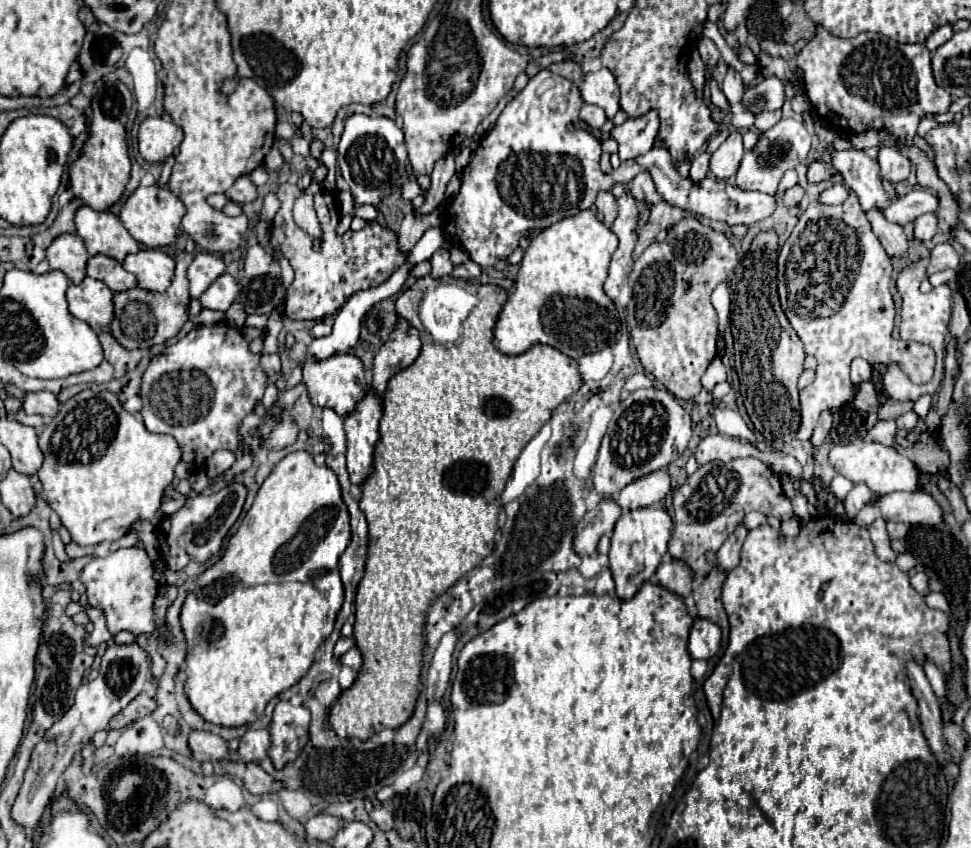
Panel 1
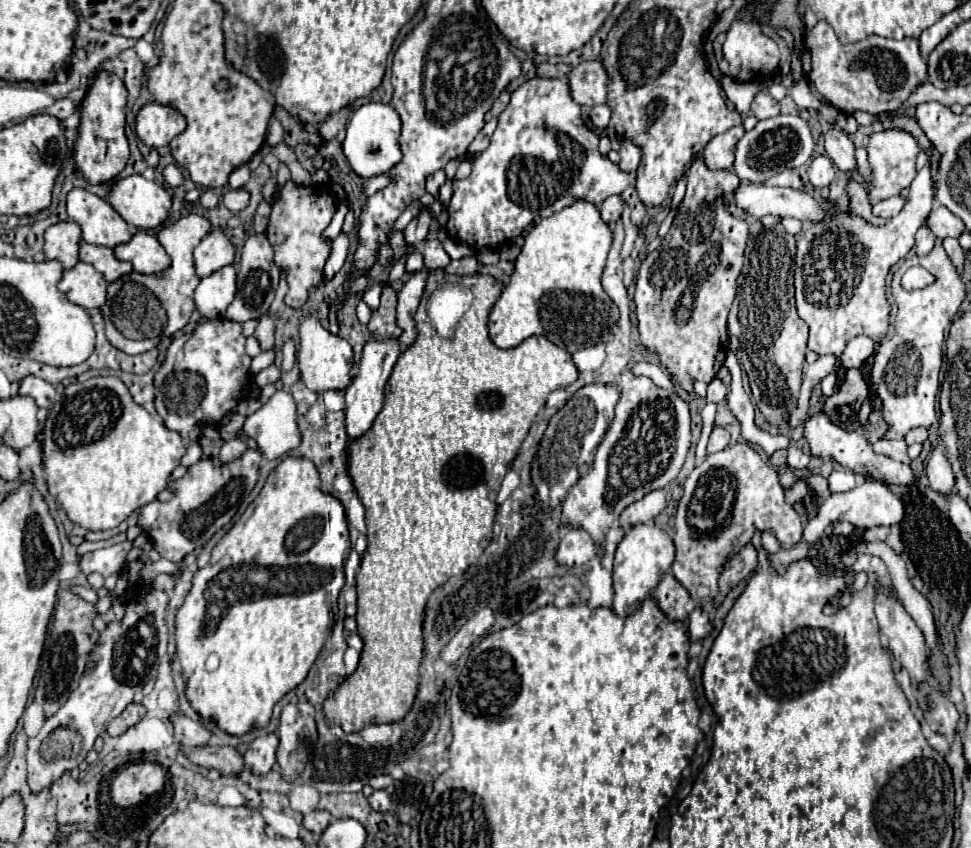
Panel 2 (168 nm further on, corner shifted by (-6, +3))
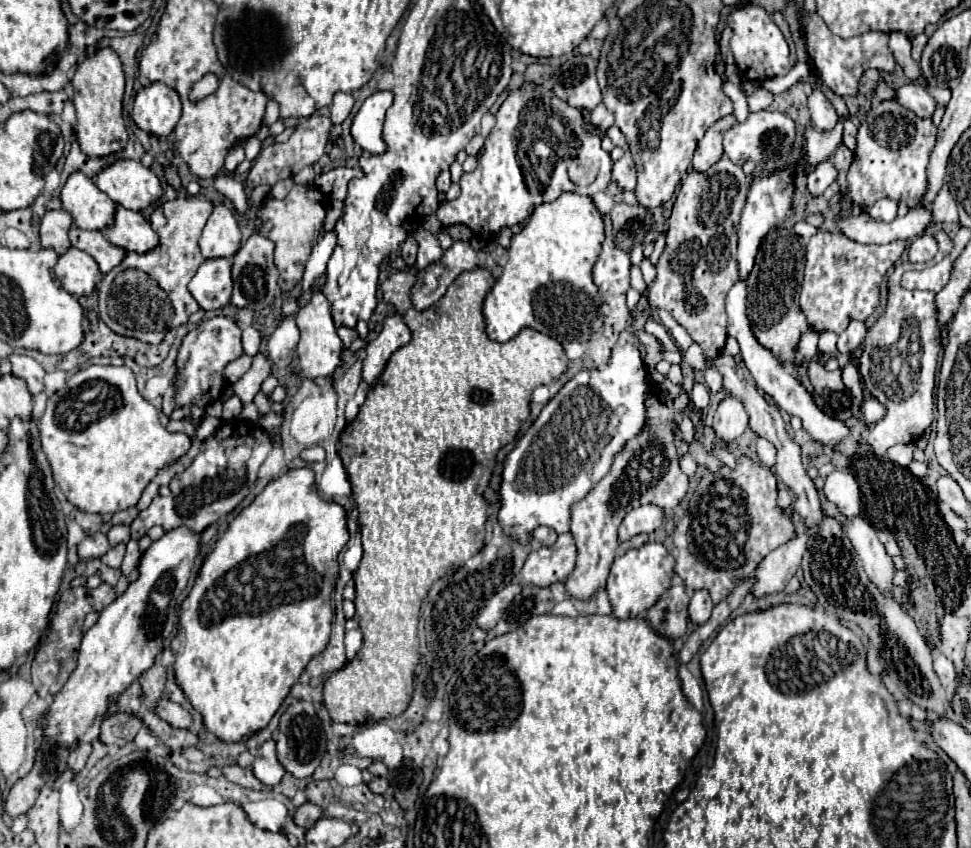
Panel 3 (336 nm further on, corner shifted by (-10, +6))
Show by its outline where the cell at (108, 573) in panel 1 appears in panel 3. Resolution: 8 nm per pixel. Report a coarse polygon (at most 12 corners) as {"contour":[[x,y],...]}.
{"contour":[[102,532],[88,534],[78,544],[84,560],[100,558],[110,550]]}

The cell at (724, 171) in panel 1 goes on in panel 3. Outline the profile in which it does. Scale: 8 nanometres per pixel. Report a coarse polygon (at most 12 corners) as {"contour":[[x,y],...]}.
{"contour":[[734,114],[716,120],[692,158],[706,172],[722,158],[722,134],[736,124]]}

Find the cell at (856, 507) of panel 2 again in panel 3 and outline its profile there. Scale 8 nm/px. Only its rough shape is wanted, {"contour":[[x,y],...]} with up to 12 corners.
{"contour":[[814,530],[796,534],[758,564],[754,598],[778,594],[800,568]]}

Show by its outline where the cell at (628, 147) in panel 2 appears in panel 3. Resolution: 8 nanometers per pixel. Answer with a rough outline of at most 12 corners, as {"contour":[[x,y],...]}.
{"contour":[[630,152],[612,166],[612,182],[634,190],[636,170]]}

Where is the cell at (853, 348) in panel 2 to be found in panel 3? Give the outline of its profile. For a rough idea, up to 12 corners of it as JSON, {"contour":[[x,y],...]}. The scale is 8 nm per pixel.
{"contour":[[852,320],[838,338],[838,352],[854,352],[866,336],[864,322]]}

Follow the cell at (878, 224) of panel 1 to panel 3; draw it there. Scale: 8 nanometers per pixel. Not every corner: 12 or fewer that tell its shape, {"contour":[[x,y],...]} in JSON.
{"contour":[[844,144],[836,148],[832,164],[838,170],[836,182],[846,192],[846,174],[854,158]]}

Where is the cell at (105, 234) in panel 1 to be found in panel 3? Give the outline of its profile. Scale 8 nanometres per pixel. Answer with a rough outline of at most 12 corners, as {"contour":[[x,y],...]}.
{"contour":[[82,172],[60,202],[84,230],[104,230],[116,204]]}

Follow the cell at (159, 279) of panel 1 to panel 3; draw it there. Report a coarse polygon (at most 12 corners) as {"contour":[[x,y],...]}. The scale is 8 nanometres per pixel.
{"contour":[[116,206],[104,236],[124,250],[148,252],[158,244],[150,222]]}

